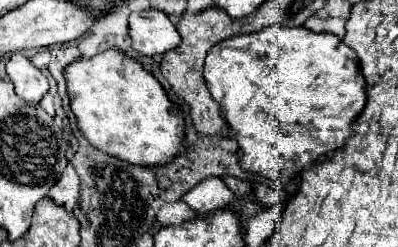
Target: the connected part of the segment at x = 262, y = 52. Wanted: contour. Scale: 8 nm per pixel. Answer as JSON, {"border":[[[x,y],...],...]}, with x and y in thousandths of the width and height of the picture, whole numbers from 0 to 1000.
{"border":[[[676,105],[656,130],[545,170],[515,235],[515,332],[555,429],[575,551],[601,575],[606,672],[701,737],[736,729],[802,632],[862,599],[882,551],[887,486],[922,413],[917,316],[892,211],[857,154],[822,130],[781,130],[761,105]]]}

